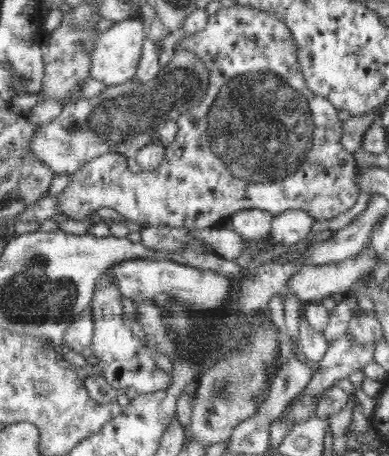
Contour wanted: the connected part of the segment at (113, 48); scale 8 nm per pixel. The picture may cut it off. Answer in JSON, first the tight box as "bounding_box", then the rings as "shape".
{"bounding_box":[89,16,146,87],"shape":[[[137,16],[117,22],[109,30],[102,32],[92,53],[89,76],[103,82],[107,87],[129,84],[142,58],[143,42],[146,37],[143,26],[143,21]]]}

